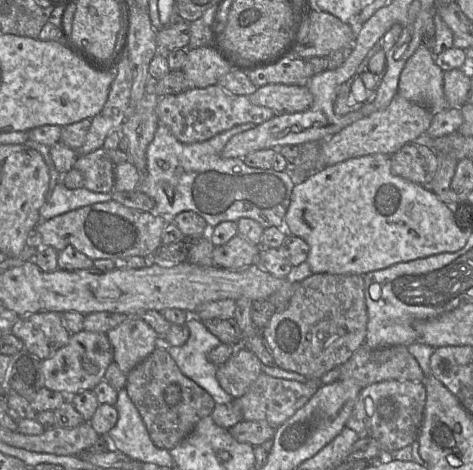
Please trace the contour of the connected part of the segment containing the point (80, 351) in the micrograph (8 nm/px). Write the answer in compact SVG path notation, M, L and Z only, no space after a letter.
M82 330L71 334L67 345L41 361L44 387L68 397L84 390L93 390L104 380L105 372L113 361L113 349L106 333Z

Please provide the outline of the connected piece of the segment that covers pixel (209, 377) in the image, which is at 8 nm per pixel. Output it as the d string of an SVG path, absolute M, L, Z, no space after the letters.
M190 316L185 324L190 332L187 342L182 346L170 346L166 351L180 371L207 391L216 404L230 403L234 398L221 388L216 379L218 367L208 360L208 353L221 341L196 316Z

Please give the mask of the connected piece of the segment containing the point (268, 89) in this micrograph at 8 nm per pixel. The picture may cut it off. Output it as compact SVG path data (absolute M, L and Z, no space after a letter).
M267 84L248 97L253 104L270 108L276 115L306 111L313 103L309 87L298 85Z

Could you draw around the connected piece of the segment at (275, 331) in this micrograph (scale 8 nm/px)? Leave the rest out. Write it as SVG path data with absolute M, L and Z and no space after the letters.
M313 273L309 277L295 284L288 308L281 313L273 313L268 324L261 330L261 335L269 346L275 365L293 372L300 373L308 379L321 379L324 374L335 367L341 367L365 343L368 314L364 295L364 280L361 275L335 275L328 273Z

